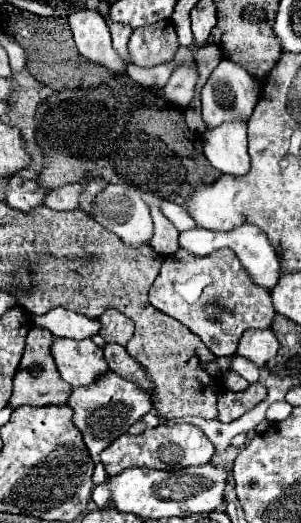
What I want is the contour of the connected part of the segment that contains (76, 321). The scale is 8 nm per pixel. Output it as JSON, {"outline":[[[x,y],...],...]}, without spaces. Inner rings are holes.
{"outline":[[[55,307],[45,315],[33,315],[33,323],[37,327],[49,329],[55,337],[69,337],[69,339],[87,339],[95,335],[99,329],[97,319],[77,315],[63,307]]]}

